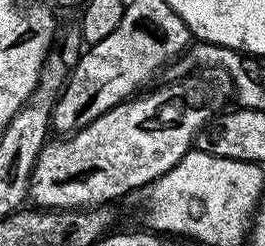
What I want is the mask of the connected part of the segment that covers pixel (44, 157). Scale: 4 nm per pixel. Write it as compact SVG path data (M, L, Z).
M192 78L172 82L176 84L164 84L153 92L145 91L135 98L129 98L86 127L63 138L56 138L60 140L53 139L45 143L36 159L32 181L28 187L31 203L36 203L33 205L44 210L83 210L93 206L104 206L109 202L116 202L112 200L118 199L119 196L128 196L137 189L154 183L166 174L194 148L196 136L214 116L211 86L204 80L188 79Z

